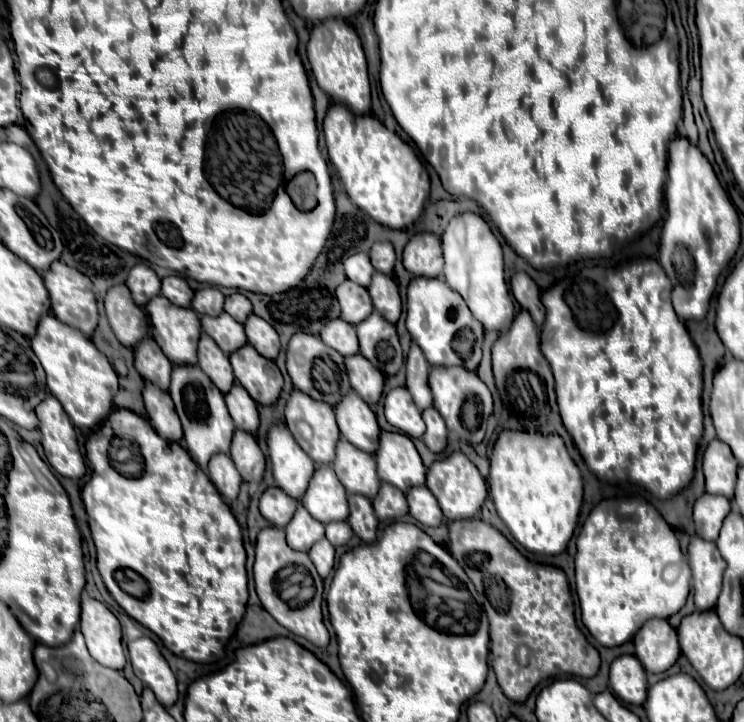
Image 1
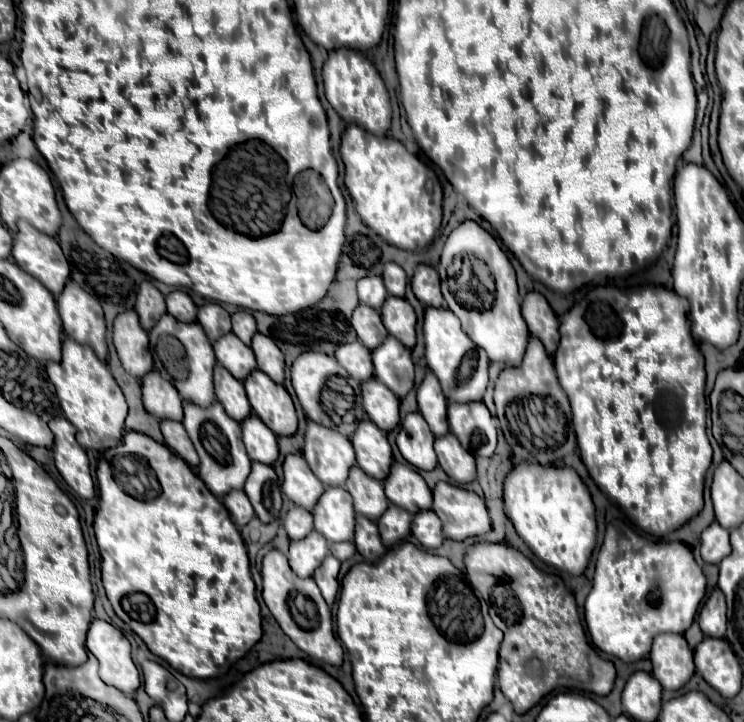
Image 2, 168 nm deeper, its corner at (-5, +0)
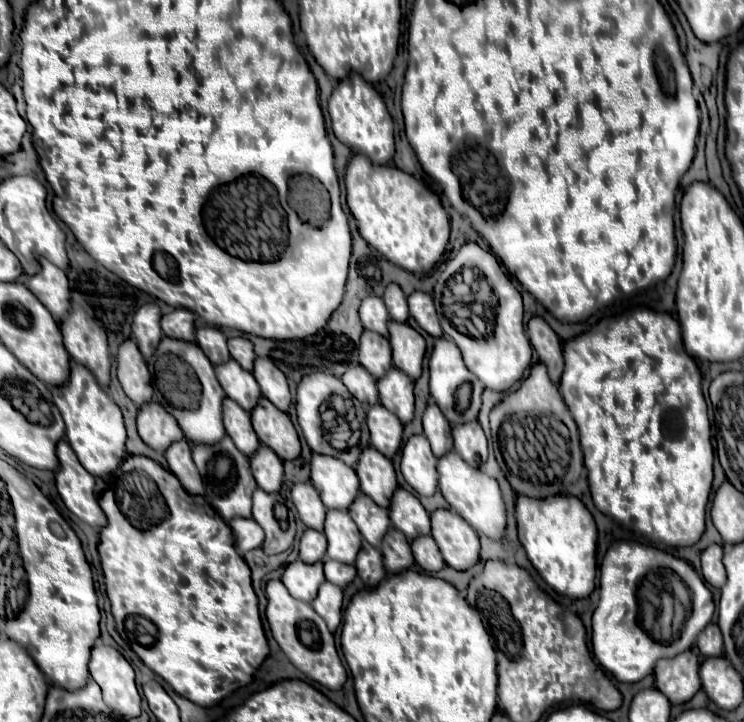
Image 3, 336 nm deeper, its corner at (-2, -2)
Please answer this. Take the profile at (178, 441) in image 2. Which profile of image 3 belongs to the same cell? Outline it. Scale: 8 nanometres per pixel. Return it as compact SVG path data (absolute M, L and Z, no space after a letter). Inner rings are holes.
M186 440L174 442L166 450L166 460L168 460L170 472L180 480L180 484L186 488L186 492L190 492L194 496L206 494L202 476L192 462L192 450L190 450L190 444L186 444Z

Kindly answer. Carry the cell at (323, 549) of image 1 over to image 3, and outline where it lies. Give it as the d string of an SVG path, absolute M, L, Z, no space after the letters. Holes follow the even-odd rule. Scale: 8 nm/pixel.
M324 582L312 608L326 620L328 630L334 634L342 622L342 590Z

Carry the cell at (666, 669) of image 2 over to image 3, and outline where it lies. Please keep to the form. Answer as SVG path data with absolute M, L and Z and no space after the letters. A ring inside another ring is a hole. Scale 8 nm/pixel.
M692 650L682 652L682 656L676 656L674 660L660 660L654 670L656 688L670 704L686 704L702 686L698 668L700 660Z

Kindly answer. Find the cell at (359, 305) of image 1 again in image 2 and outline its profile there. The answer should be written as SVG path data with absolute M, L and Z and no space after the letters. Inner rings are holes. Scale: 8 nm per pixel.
M359 304L353 310L351 324L353 324L359 340L369 350L373 350L373 346L379 346L387 336L387 330L385 330L385 326L381 322L381 314L375 308L367 306L367 304Z

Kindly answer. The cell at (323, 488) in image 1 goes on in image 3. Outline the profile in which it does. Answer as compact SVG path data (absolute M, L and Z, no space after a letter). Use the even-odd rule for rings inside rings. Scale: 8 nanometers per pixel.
M328 510L324 534L328 538L328 558L354 566L356 556L362 548L362 536L350 514Z

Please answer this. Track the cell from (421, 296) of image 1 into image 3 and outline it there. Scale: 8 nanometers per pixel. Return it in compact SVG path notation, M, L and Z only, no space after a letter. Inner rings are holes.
M442 336L442 340L436 340L434 344L434 352L430 356L430 396L432 400L440 406L442 414L446 416L448 422L454 424L460 424L460 422L470 422L470 420L476 420L478 418L478 412L480 412L480 396L484 392L484 386L482 382L466 368L464 360L462 360L462 354L458 352L458 348L454 348L454 344L450 344L450 340L446 340ZM462 384L470 384L472 388L472 396L470 396L470 406L468 410L464 412L458 412L456 410L456 392Z

